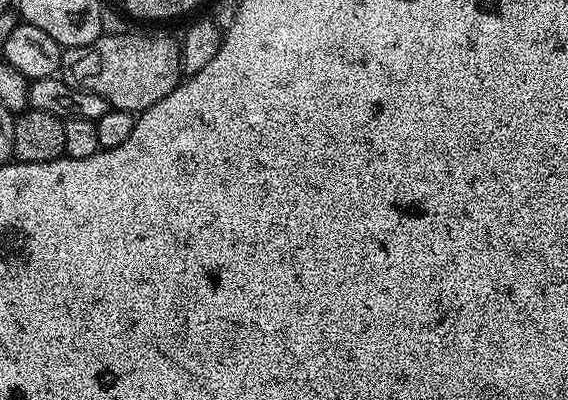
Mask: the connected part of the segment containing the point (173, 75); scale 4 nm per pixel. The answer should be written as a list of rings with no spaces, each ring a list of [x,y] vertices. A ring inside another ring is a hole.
[[[144,33],[101,35],[93,45],[65,48],[60,55],[61,77],[70,87],[102,95],[109,106],[137,115],[158,103],[182,80],[180,46],[168,37],[147,37]]]

